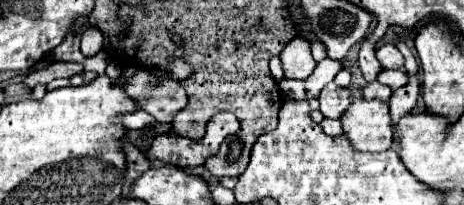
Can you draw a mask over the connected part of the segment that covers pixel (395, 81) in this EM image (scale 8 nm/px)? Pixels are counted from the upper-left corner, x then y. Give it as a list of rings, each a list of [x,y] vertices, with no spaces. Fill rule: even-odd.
[[[386,70],[386,84],[392,90],[398,90],[398,88],[408,84],[408,76],[404,72],[400,72],[400,70]]]

